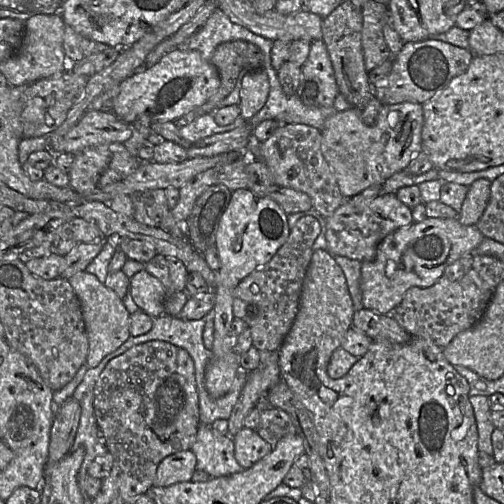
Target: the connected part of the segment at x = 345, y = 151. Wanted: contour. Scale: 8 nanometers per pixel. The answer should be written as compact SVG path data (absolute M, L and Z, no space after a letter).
M412 102L383 105L372 125L362 122L361 110L357 108L337 111L327 117L320 130L321 151L343 197L350 199L372 185L383 184L394 173L403 171L413 156L421 151L422 126L422 104Z

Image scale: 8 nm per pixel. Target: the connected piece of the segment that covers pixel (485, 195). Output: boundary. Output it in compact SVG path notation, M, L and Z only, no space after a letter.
M478 179L469 187L457 219L462 225L476 225L482 217L490 198L492 182Z

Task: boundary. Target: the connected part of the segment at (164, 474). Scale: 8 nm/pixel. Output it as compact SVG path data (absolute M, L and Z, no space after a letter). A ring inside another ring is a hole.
M191 450L167 456L158 466L153 486L164 489L176 483L191 481L196 463L196 456Z

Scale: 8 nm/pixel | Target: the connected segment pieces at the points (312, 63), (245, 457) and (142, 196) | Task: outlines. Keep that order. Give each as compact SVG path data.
M322 40L314 41L302 66L296 95L307 106L329 108L334 105L338 94L339 89L327 47Z
M242 428L232 438L234 456L243 469L252 467L272 451L271 446L261 436L249 428Z
M164 189L135 191L130 198L134 207L133 217L141 224L159 227L169 213Z

